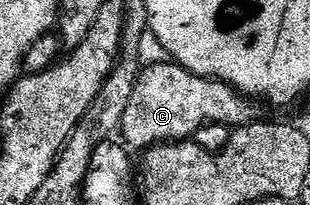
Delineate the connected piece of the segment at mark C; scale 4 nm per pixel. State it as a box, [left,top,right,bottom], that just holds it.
[122,60,257,152]

